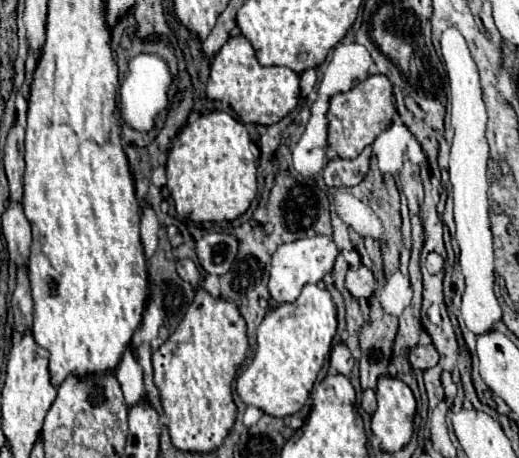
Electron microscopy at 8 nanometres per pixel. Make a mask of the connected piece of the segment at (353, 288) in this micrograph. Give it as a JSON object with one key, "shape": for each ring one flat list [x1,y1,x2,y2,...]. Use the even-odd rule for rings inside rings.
{"shape":[[361,265,359,269,347,271,345,287,355,299,369,299,373,295,373,285,375,285,375,277,365,265]]}

